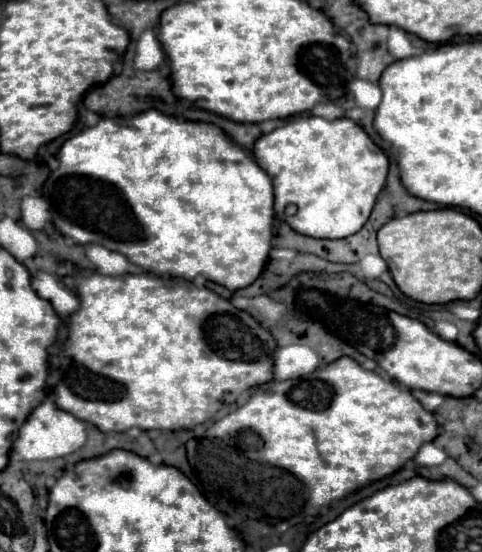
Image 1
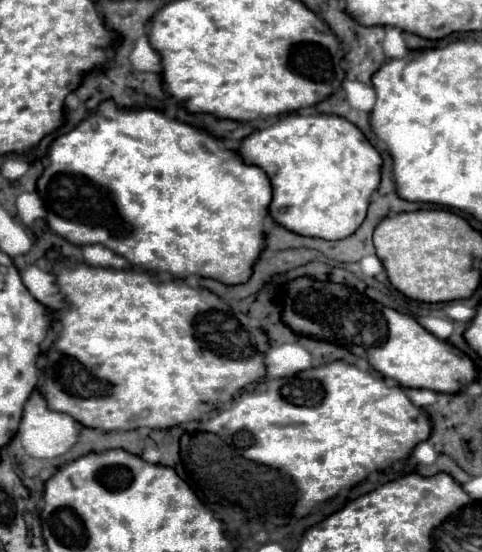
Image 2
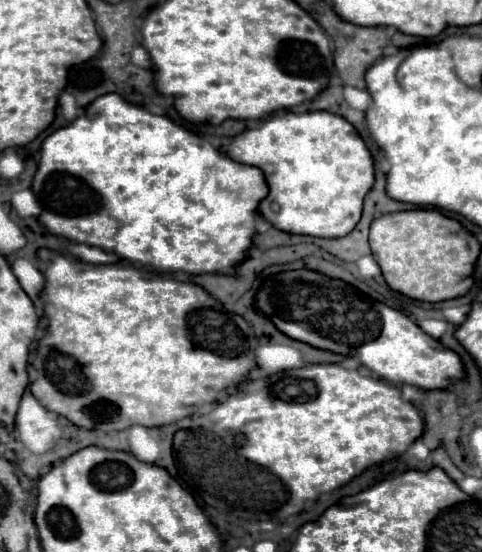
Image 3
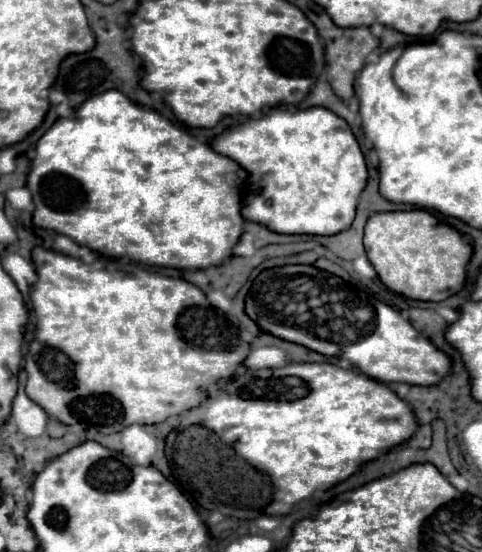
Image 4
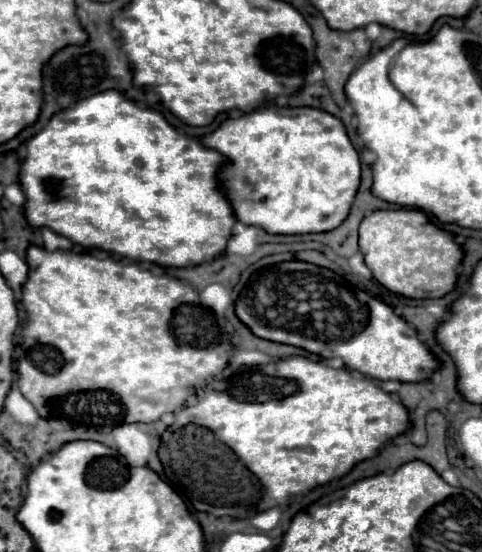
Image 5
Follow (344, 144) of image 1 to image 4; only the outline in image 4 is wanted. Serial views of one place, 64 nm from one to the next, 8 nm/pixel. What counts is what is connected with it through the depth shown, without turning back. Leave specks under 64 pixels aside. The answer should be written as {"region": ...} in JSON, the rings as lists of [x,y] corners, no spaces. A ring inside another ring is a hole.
{"region":[[[272,108],[256,118],[226,128],[212,142],[212,148],[232,158],[248,172],[248,188],[244,190],[242,216],[246,222],[264,224],[278,234],[336,234],[348,228],[356,214],[358,196],[366,186],[366,162],[348,124],[326,108],[286,110]]]}

